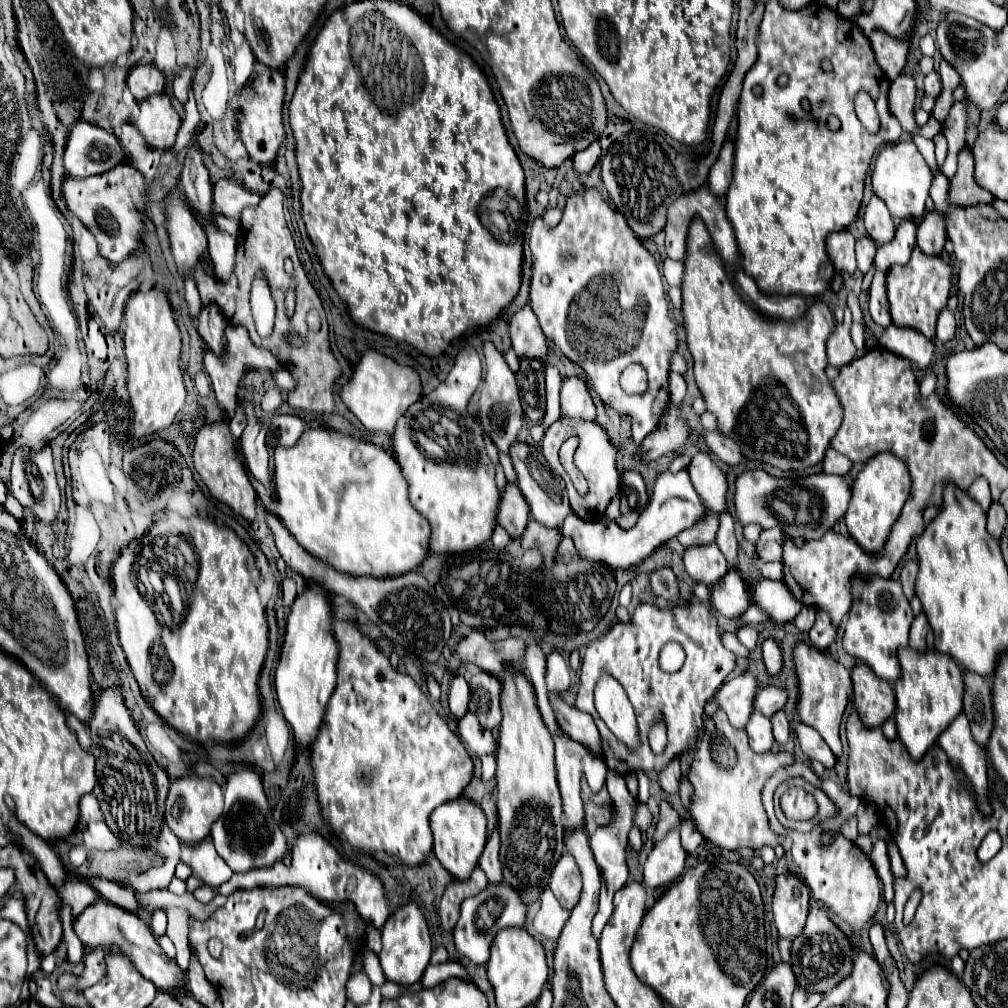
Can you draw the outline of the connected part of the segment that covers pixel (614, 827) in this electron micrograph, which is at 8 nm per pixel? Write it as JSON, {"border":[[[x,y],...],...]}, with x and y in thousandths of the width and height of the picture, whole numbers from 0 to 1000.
{"border":[[[603,764],[603,770],[601,770],[601,782],[603,782],[603,788],[611,800],[611,808],[609,808],[609,813],[603,817],[603,819],[597,819],[593,821],[587,829],[585,829],[585,841],[587,841],[587,847],[589,847],[589,853],[593,857],[593,863],[595,863],[595,895],[593,895],[593,905],[589,909],[589,915],[587,915],[587,925],[589,929],[595,929],[599,917],[605,913],[607,909],[607,891],[609,887],[619,881],[621,873],[623,873],[623,859],[621,859],[621,841],[623,841],[623,825],[625,821],[629,819],[629,792],[623,788],[621,784],[621,778],[619,778],[619,772],[613,768],[613,766],[607,766]]]}

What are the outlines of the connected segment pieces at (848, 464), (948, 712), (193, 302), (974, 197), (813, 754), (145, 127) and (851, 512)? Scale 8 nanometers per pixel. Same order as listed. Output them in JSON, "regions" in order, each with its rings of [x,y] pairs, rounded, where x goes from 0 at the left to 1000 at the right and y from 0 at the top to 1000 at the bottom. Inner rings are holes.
{"regions":[[[[821,444],[819,452],[817,452],[817,468],[819,470],[835,470],[839,472],[843,466],[845,466],[845,456],[837,450],[833,450],[831,446],[825,446]]],[[[895,643],[891,647],[895,671],[889,677],[889,720],[891,732],[903,746],[907,754],[913,754],[923,740],[931,736],[931,730],[940,722],[940,718],[954,706],[956,675],[952,661],[929,645],[909,647],[905,643]]],[[[183,276],[183,282],[185,282],[185,284],[183,284],[183,290],[188,313],[190,317],[193,317],[192,320],[194,322],[194,318],[199,307],[199,297],[197,289],[194,286],[194,282],[190,278],[190,276]]],[[[956,145],[950,151],[950,169],[942,177],[942,202],[948,204],[968,204],[968,202],[982,202],[986,198],[984,192],[980,192],[976,187],[972,187],[964,179],[964,149]]],[[[790,718],[790,730],[794,734],[796,746],[800,748],[800,752],[804,754],[812,754],[815,756],[819,762],[827,762],[829,750],[825,748],[825,744],[817,738],[817,734],[812,730],[812,726],[800,718]]],[[[163,91],[141,99],[139,113],[133,119],[133,125],[139,129],[147,145],[155,149],[165,149],[173,145],[179,123],[179,113]]],[[[873,448],[865,452],[859,462],[851,468],[847,482],[845,482],[845,494],[841,500],[841,506],[837,510],[839,524],[843,532],[859,546],[859,548],[875,548],[881,530],[891,516],[895,502],[903,490],[905,474],[901,470],[901,464],[897,458],[893,458],[891,452],[883,448]]]]}

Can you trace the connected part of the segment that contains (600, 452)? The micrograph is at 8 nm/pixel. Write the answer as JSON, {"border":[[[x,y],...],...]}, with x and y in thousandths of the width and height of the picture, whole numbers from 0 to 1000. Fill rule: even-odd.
{"border":[[[556,413],[550,421],[546,421],[540,429],[540,435],[538,435],[538,450],[540,454],[544,456],[546,464],[550,464],[562,478],[562,486],[563,486],[563,492],[565,492],[565,502],[567,506],[577,514],[577,516],[593,516],[603,498],[613,492],[613,478],[615,478],[615,470],[611,466],[611,450],[613,450],[613,442],[605,437],[603,433],[603,427],[593,419],[593,417],[567,417],[565,413]],[[571,431],[575,435],[575,440],[573,440],[573,446],[571,446],[571,452],[569,452],[569,458],[573,462],[573,466],[579,470],[581,478],[583,478],[583,488],[579,492],[575,492],[571,488],[571,484],[567,482],[567,476],[565,472],[562,470],[562,466],[558,464],[556,456],[554,456],[554,446],[558,442],[558,437],[562,437],[563,433]]]}

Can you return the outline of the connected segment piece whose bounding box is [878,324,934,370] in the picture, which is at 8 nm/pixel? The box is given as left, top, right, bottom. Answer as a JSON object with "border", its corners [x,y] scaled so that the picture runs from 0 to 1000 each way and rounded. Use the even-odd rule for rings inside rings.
{"border":[[[883,321],[873,333],[871,341],[891,353],[905,357],[913,367],[919,367],[923,363],[927,343],[907,325],[893,325],[889,321]]]}

